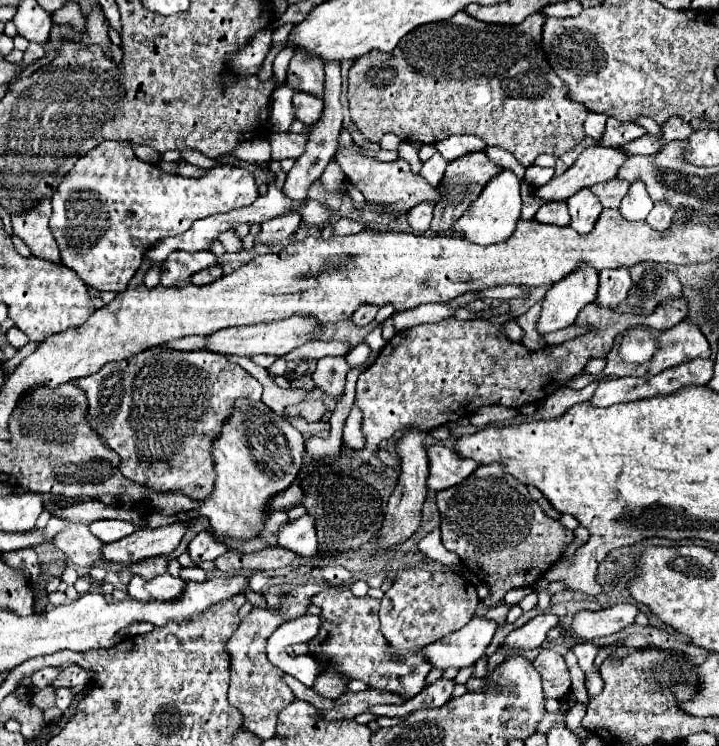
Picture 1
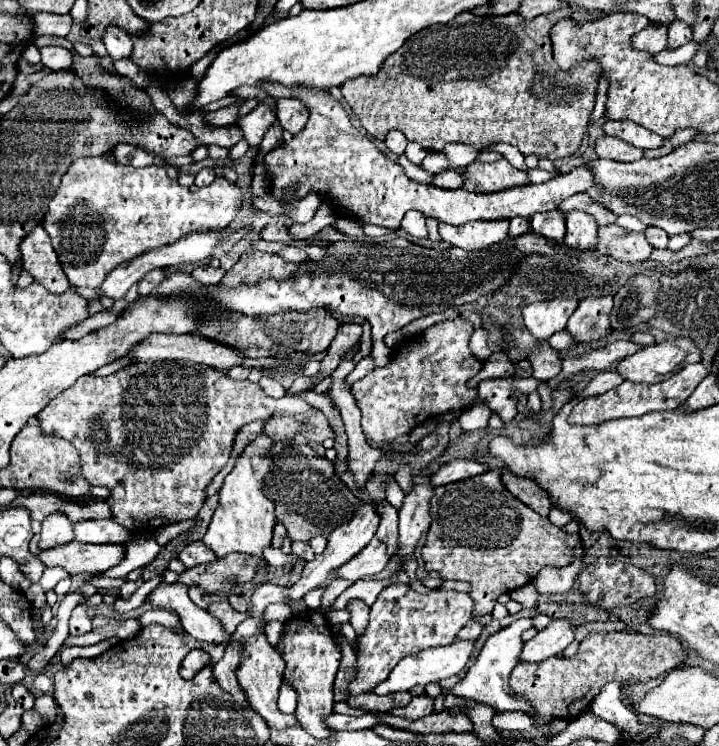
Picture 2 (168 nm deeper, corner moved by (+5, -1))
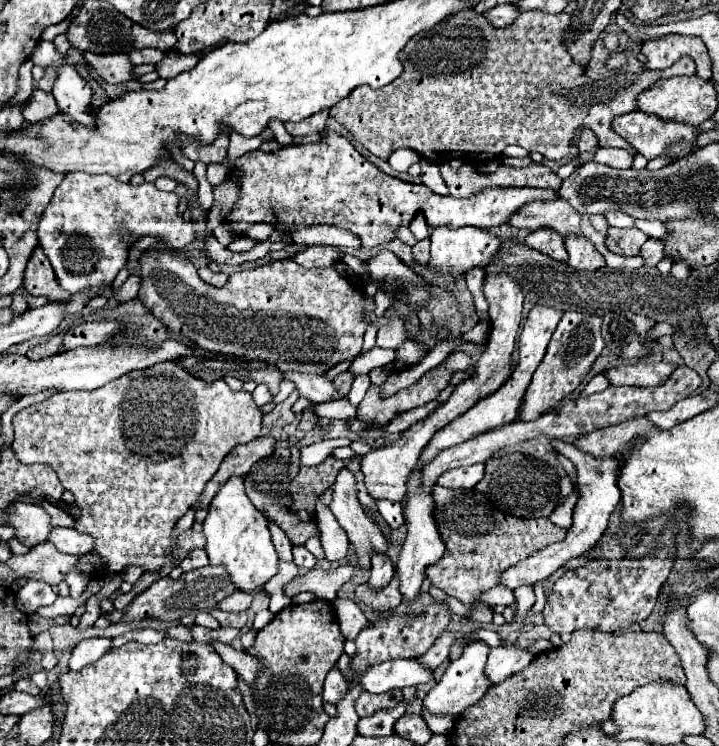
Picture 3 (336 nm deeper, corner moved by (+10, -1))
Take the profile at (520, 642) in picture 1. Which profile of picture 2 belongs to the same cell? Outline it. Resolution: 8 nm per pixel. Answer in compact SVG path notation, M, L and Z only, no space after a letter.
M521 618L521 620L515 620L511 622L507 628L501 628L499 632L491 634L487 638L487 642L483 644L479 656L475 658L475 662L467 668L465 676L453 686L447 690L447 694L453 694L453 696L459 696L459 698L465 698L465 700L473 700L477 704L485 704L485 706L491 706L495 708L497 712L503 712L503 710L523 710L523 712L531 712L531 704L525 704L525 700L521 700L519 696L513 696L509 692L509 674L511 670L519 664L517 660L517 652L521 652L521 634L523 630L531 628L531 620L527 618Z

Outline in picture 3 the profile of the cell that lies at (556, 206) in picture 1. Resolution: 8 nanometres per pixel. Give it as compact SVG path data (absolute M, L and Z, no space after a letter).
M540 228L536 232L530 232L524 240L530 248L536 248L556 260L562 260L566 262L568 260L568 252L564 248L564 238L562 236L556 236L556 232L548 230L548 228Z

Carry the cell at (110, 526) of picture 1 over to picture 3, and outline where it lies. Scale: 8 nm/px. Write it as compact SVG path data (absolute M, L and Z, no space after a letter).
M54 528L50 532L50 538L48 538L52 544L56 544L56 548L60 552L66 552L66 554L86 554L92 550L92 536L88 534L82 534L82 532L76 532L76 528Z

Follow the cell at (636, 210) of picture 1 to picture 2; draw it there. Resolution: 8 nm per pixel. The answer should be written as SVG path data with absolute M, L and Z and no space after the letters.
M619 216L615 222L617 222L621 228L633 230L633 232L643 232L643 230L647 228L647 226L641 224L641 220L637 220L635 216Z

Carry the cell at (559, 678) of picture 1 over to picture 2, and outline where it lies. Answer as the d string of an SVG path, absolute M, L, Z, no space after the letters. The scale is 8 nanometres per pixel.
M607 632L607 634L589 634L581 640L579 652L573 658L565 656L551 656L549 660L543 660L541 664L517 664L509 676L509 686L511 692L521 696L533 706L533 712L537 714L537 722L533 728L543 728L549 722L561 718L561 720L573 720L579 714L587 712L591 706L591 700L601 692L601 688L615 680L619 684L639 684L639 682L649 682L659 678L661 674L667 674L675 668L685 668L689 666L687 652L679 644L677 638L669 634L655 634L655 636L645 636L645 634L633 634L633 632Z

